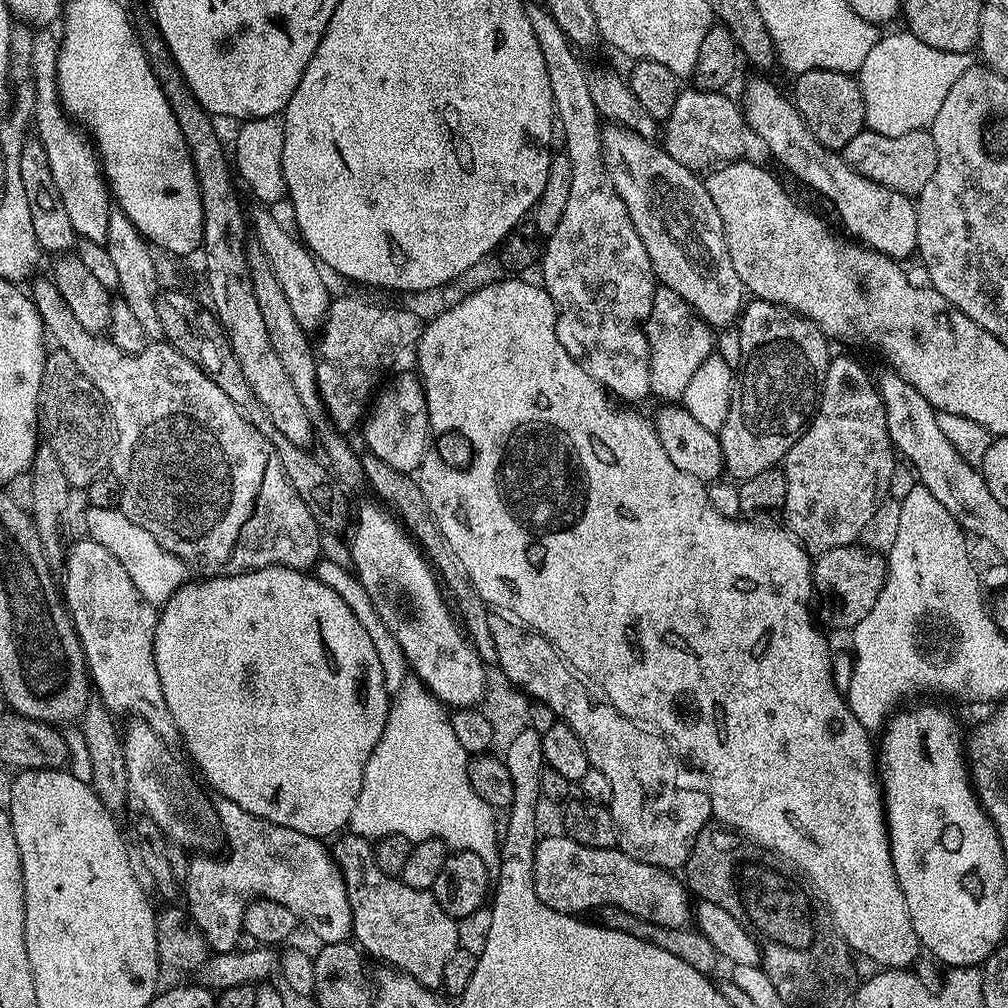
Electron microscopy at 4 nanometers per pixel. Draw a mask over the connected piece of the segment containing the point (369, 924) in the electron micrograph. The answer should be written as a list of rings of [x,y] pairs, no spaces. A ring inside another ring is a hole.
[[[374,854],[368,856],[368,884],[352,884],[352,892],[347,892],[355,941],[381,963],[414,977],[420,985],[439,989],[444,967],[461,943],[459,923],[442,910],[430,890],[414,890],[372,864],[377,864]]]

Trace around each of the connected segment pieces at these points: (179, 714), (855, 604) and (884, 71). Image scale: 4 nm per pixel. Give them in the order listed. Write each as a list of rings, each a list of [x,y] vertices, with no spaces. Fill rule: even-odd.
[[[276,565],[239,572],[236,575],[213,575],[208,579],[212,580],[181,585],[159,609],[154,630],[154,666],[161,683],[162,698],[165,699],[173,726],[179,732],[183,751],[192,755],[193,762],[200,767],[200,772],[204,775],[203,783],[213,793],[216,791],[217,797],[230,799],[256,817],[292,828],[307,836],[329,838],[328,836],[334,833],[337,835],[352,819],[354,802],[357,801],[358,790],[361,789],[366,762],[381,737],[388,717],[390,699],[384,691],[386,677],[380,671],[380,650],[377,644],[367,636],[368,627],[365,621],[362,622],[358,618],[349,601],[342,599],[315,575],[301,569]]]
[[[863,543],[847,544],[831,548],[819,553],[811,561],[812,576],[818,582],[819,590],[823,595],[832,600],[830,614],[837,617],[839,621],[847,621],[848,627],[856,626],[857,617],[864,616],[864,611],[872,604],[876,597],[876,590],[880,585],[880,577],[888,574],[888,566],[883,555],[871,552],[863,548]]]
[[[907,30],[893,36],[881,35],[874,50],[866,54],[866,62],[862,62],[858,73],[867,131],[898,138],[902,134],[931,129],[950,86],[974,67],[972,58],[968,54],[926,46],[922,38]]]

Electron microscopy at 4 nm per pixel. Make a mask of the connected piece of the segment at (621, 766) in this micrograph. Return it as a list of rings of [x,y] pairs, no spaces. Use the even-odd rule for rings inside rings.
[[[619,712],[616,716],[616,736],[592,736],[592,748],[586,751],[586,758],[591,767],[599,769],[606,776],[613,790],[610,809],[614,821],[617,822],[620,851],[650,866],[680,870],[688,861],[688,847],[692,837],[698,838],[698,834],[703,828],[708,827],[712,819],[712,803],[696,792],[686,792],[676,788],[667,749],[655,737],[643,732],[643,726],[643,723]]]

